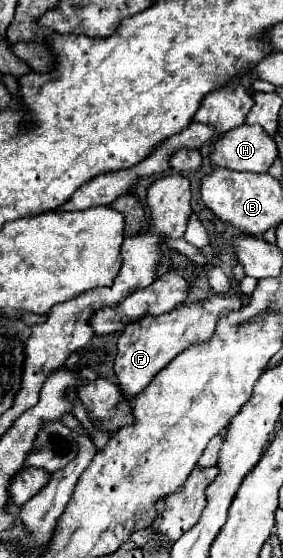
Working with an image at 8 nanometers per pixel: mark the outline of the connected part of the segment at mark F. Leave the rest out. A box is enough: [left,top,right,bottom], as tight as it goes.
[115,295,241,401]

